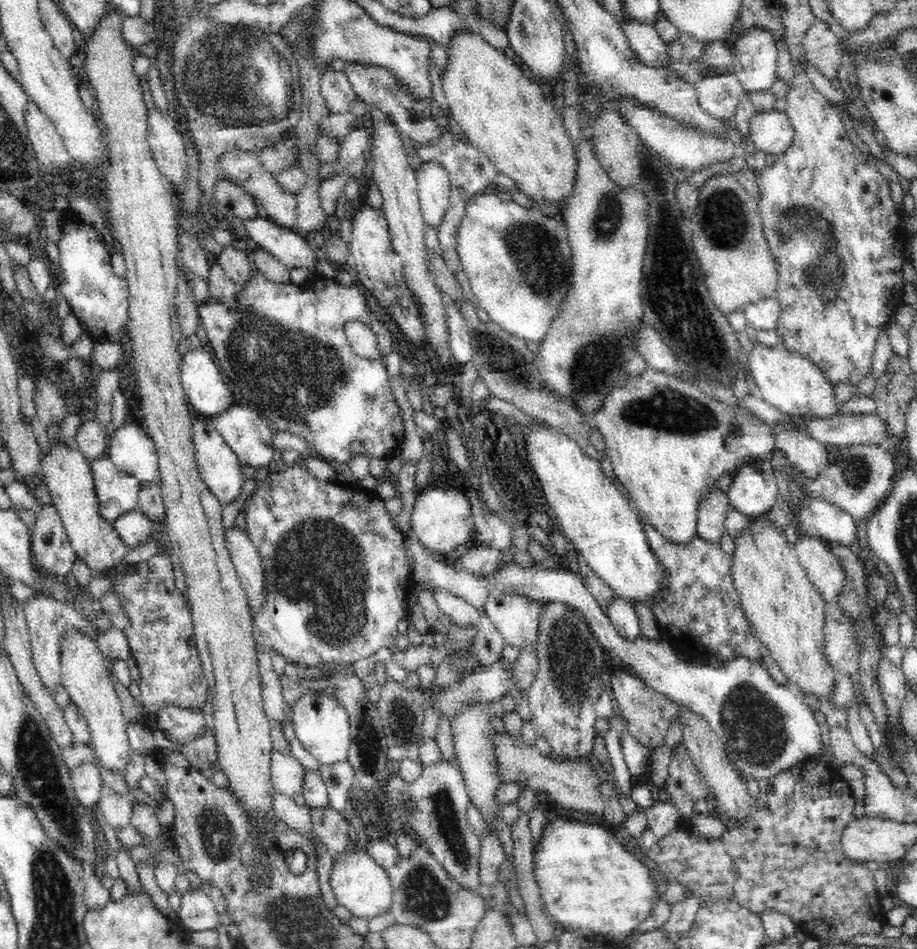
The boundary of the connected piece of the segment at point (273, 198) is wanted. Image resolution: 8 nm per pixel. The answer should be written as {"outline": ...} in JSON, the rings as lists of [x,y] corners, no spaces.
{"outline":[[[234,148],[228,152],[222,152],[216,158],[216,164],[214,166],[217,182],[228,181],[244,189],[254,196],[267,218],[275,220],[284,228],[296,230],[298,226],[298,203],[296,194],[288,192],[280,184],[277,175],[266,170],[266,167],[260,162],[256,152],[248,152],[240,148]]]}

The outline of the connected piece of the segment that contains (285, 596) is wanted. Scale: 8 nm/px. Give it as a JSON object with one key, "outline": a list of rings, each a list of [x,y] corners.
{"outline":[[[298,461],[292,468],[274,467],[269,477],[257,487],[250,498],[252,502],[246,512],[245,531],[260,555],[261,572],[264,577],[262,585],[264,592],[260,596],[260,604],[251,606],[251,600],[247,598],[248,606],[251,608],[251,620],[253,621],[251,625],[256,646],[262,646],[274,654],[280,654],[288,663],[298,668],[319,668],[321,670],[324,667],[332,668],[357,663],[358,660],[372,656],[380,648],[390,648],[398,636],[398,624],[406,618],[403,602],[412,584],[408,565],[404,563],[404,553],[402,553],[404,536],[396,530],[394,518],[387,511],[385,503],[379,500],[373,492],[357,491],[353,485],[347,487],[332,484],[330,481],[319,481]]]}

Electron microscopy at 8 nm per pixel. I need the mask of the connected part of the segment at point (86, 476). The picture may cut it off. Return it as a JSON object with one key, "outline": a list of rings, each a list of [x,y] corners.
{"outline":[[[56,443],[42,460],[42,473],[46,476],[49,493],[53,498],[52,504],[60,512],[70,546],[78,560],[82,560],[90,568],[92,578],[116,582],[115,576],[108,576],[116,572],[118,566],[122,566],[129,548],[114,528],[113,521],[106,520],[100,514],[95,481],[87,459],[80,451]]]}

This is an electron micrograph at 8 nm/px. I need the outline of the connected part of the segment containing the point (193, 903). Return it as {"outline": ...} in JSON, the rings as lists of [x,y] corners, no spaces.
{"outline":[[[199,889],[182,896],[178,911],[179,926],[184,932],[212,931],[218,926],[217,903]]]}

